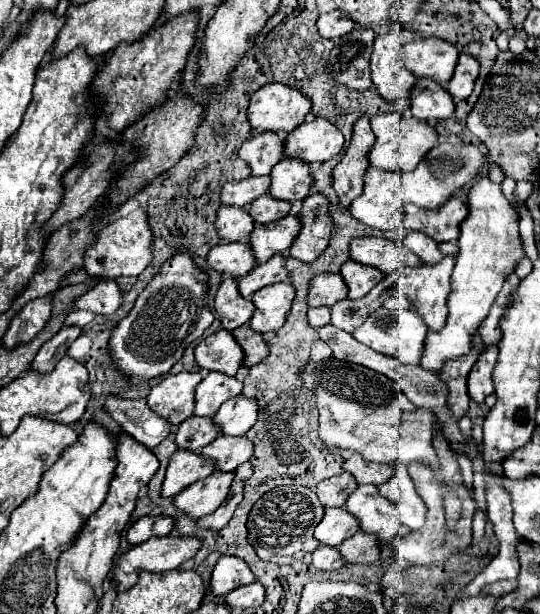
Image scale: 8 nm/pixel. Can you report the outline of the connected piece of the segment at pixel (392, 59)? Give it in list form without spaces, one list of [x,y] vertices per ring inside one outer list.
[[[395,26],[389,34],[379,34],[375,38],[375,48],[371,54],[371,80],[377,94],[385,102],[395,102],[399,112],[409,108],[409,90],[417,80],[413,72],[405,70],[399,60],[399,50],[403,42],[413,42],[415,34],[405,26]]]

